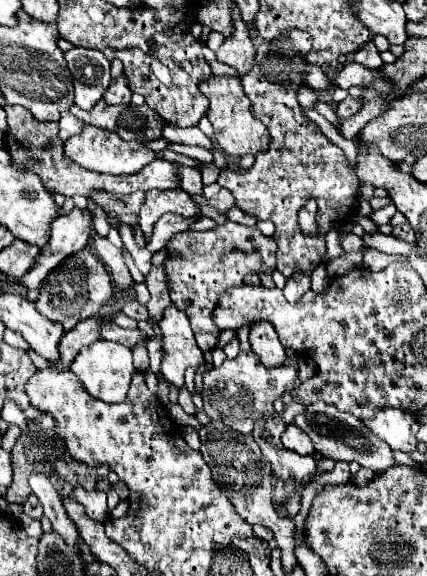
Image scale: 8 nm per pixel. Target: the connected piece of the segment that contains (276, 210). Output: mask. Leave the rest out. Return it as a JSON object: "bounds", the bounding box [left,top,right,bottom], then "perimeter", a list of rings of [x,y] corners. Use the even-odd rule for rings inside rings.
{"bounds":[217,30,359,278],"perimeter":[[[287,30],[283,36],[259,42],[255,62],[249,68],[249,72],[241,76],[241,84],[253,104],[253,114],[267,126],[267,130],[271,134],[271,146],[269,146],[269,152],[259,154],[261,158],[255,160],[255,164],[249,170],[238,174],[237,171],[227,168],[221,170],[219,180],[217,180],[219,186],[227,188],[233,194],[235,204],[243,212],[247,212],[259,220],[275,222],[273,240],[277,242],[277,270],[285,278],[289,278],[289,274],[295,274],[297,270],[313,270],[321,262],[321,258],[325,256],[323,236],[327,234],[327,230],[331,226],[335,226],[335,224],[339,226],[343,220],[355,216],[353,208],[355,208],[355,200],[359,196],[359,178],[349,168],[349,162],[347,162],[343,150],[337,148],[327,136],[321,134],[321,130],[303,114],[303,108],[297,102],[297,92],[301,86],[305,86],[305,74],[307,74],[307,70],[305,70],[307,58],[305,56],[309,54],[309,50],[311,50],[311,38],[303,30]],[[311,196],[319,204],[317,216],[321,218],[321,230],[323,230],[321,238],[317,238],[317,240],[301,234],[301,228],[297,224],[297,212]]]}

